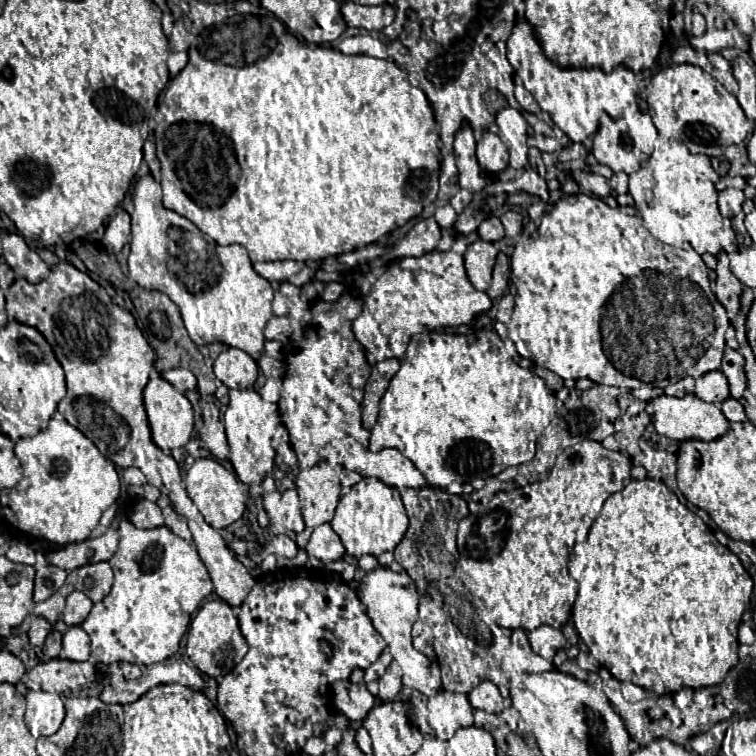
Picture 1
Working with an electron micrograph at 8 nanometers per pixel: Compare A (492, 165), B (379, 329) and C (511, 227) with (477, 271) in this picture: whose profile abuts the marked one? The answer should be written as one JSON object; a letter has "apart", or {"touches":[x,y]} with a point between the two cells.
{"A":"apart","B":{"touches":[469,279]},"C":"apart"}

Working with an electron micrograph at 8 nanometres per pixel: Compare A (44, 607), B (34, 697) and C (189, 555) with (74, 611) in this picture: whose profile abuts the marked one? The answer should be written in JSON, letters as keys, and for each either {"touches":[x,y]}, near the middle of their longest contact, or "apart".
{"A":{"touches":[65,603]},"B":"apart","C":{"touches":[87,613]}}

